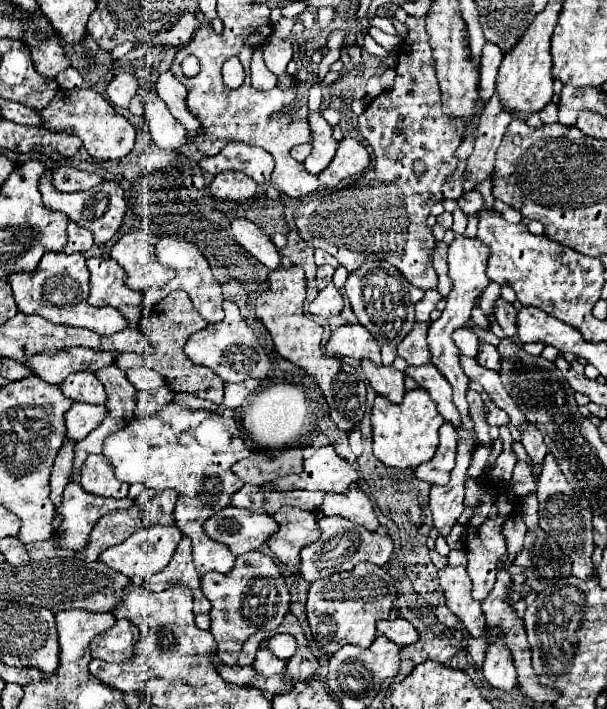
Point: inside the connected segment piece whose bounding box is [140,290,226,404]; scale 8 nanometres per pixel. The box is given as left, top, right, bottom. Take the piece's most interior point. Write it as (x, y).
(170, 323)

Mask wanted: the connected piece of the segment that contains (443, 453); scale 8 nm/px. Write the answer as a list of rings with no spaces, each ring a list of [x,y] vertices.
[[[444,424],[440,428],[440,444],[436,456],[414,470],[416,478],[432,486],[448,484],[450,470],[454,468],[454,456],[456,456],[456,430],[452,424]]]

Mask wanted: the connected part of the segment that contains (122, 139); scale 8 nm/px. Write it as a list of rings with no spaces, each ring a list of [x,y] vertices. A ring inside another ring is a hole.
[[[58,90],[54,100],[38,112],[44,118],[44,126],[48,130],[72,130],[84,142],[84,148],[94,160],[118,160],[124,158],[134,148],[136,130],[132,124],[120,116],[108,100],[104,100],[94,90],[74,90],[74,94],[66,90]]]

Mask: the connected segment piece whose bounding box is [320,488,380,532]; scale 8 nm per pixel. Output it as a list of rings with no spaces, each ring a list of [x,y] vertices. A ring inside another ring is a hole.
[[[350,488],[342,494],[324,494],[324,502],[320,506],[320,512],[326,516],[342,516],[346,520],[352,520],[370,532],[378,530],[378,518],[374,514],[372,502],[360,488]]]

